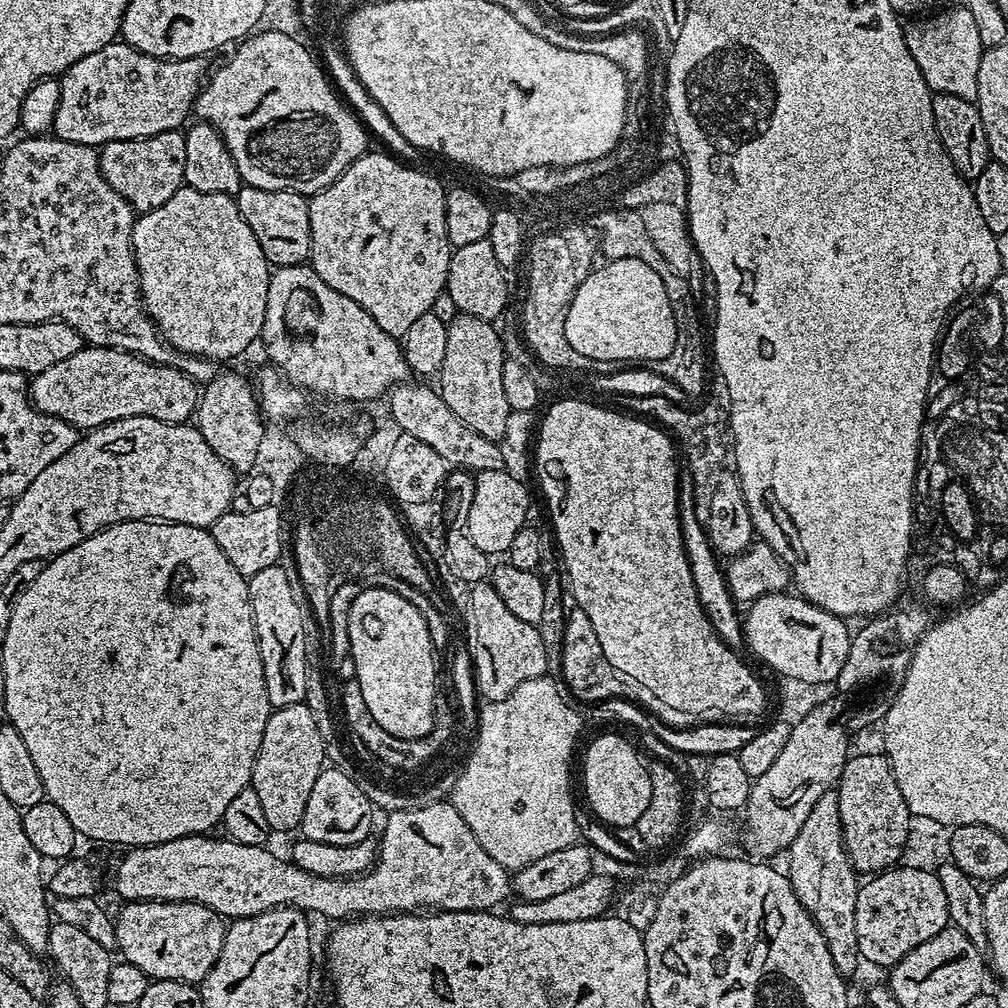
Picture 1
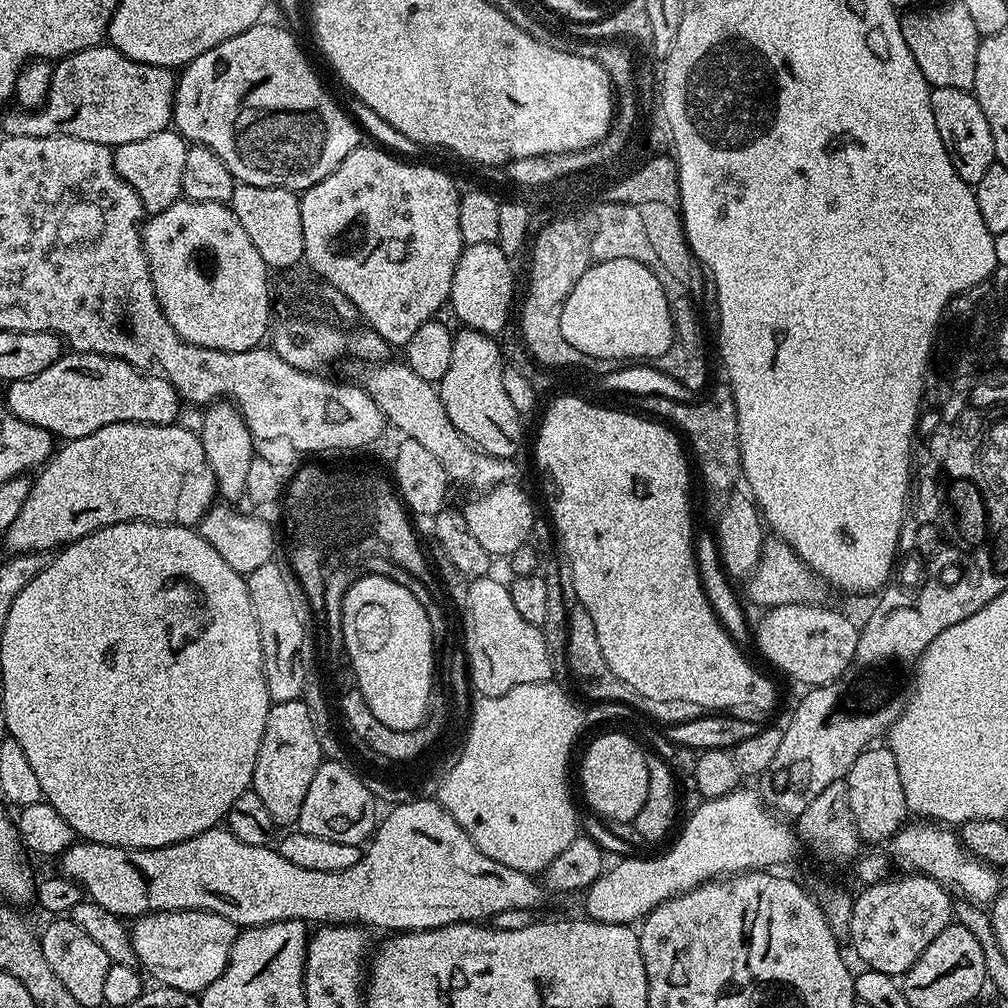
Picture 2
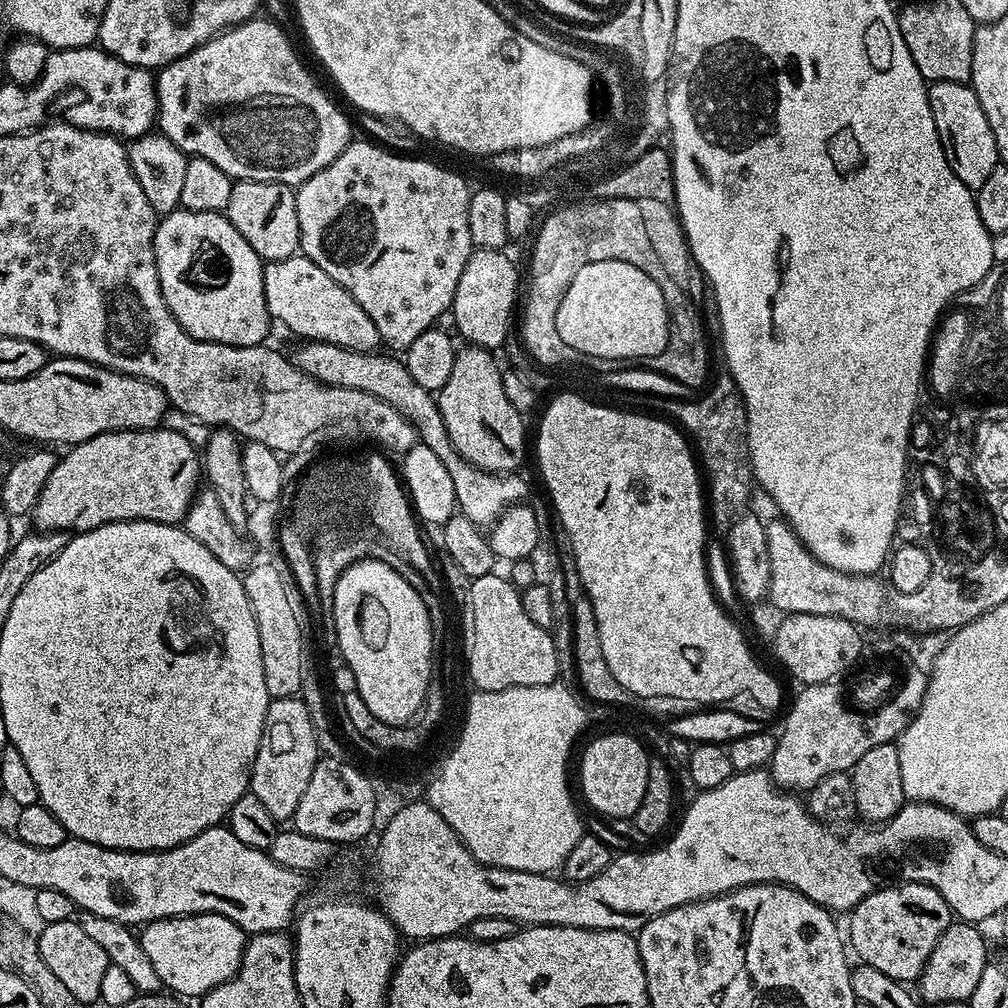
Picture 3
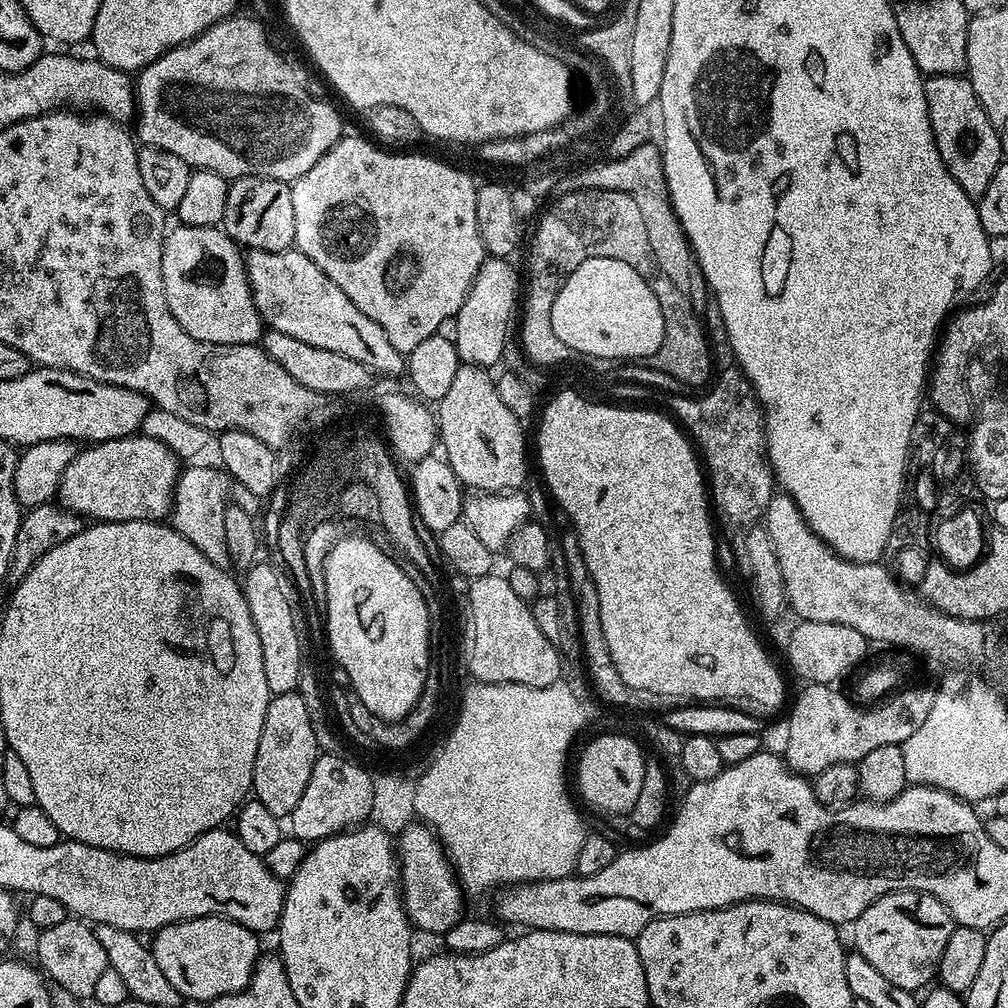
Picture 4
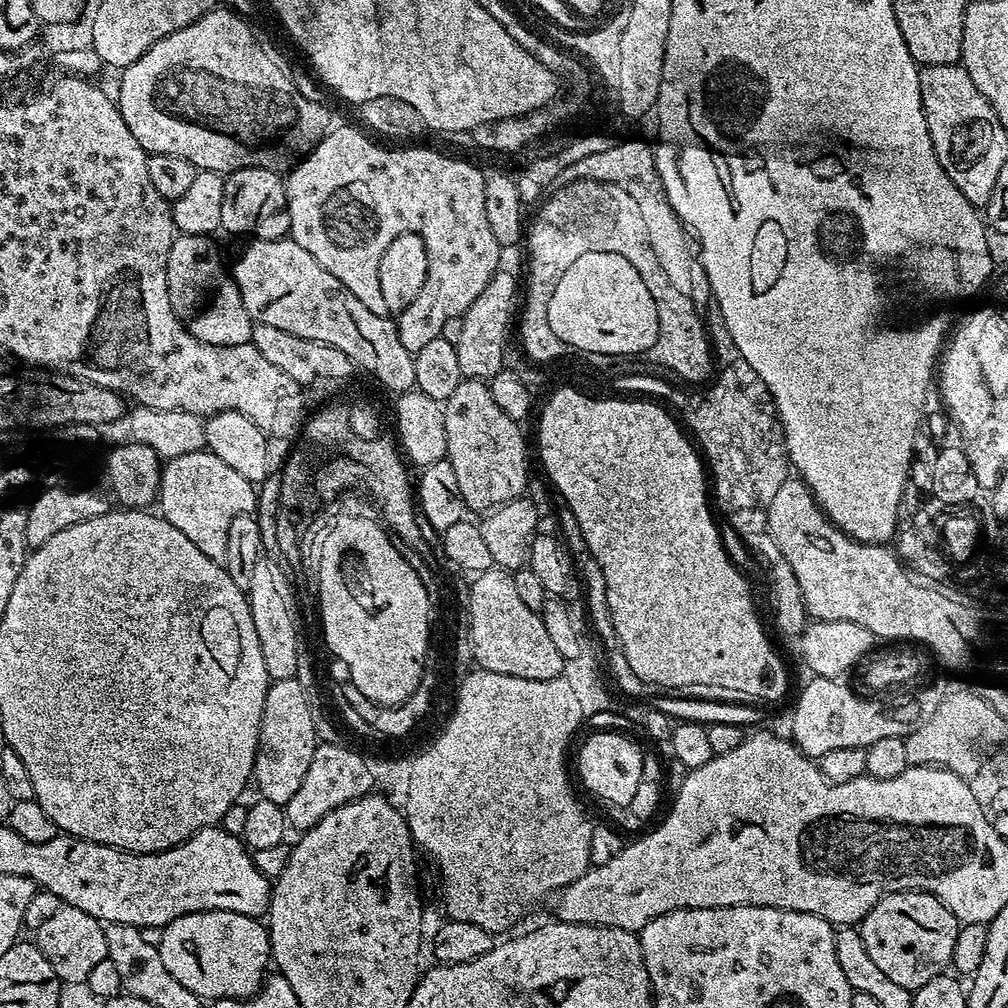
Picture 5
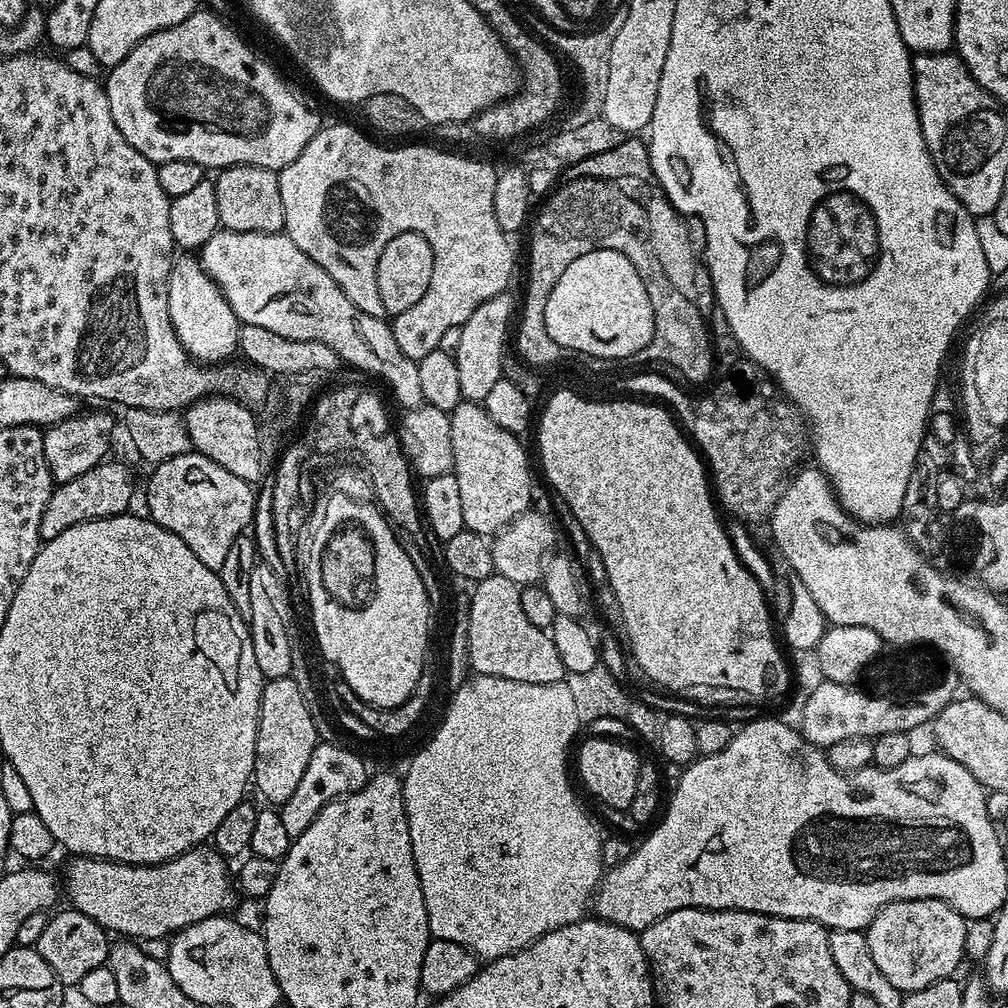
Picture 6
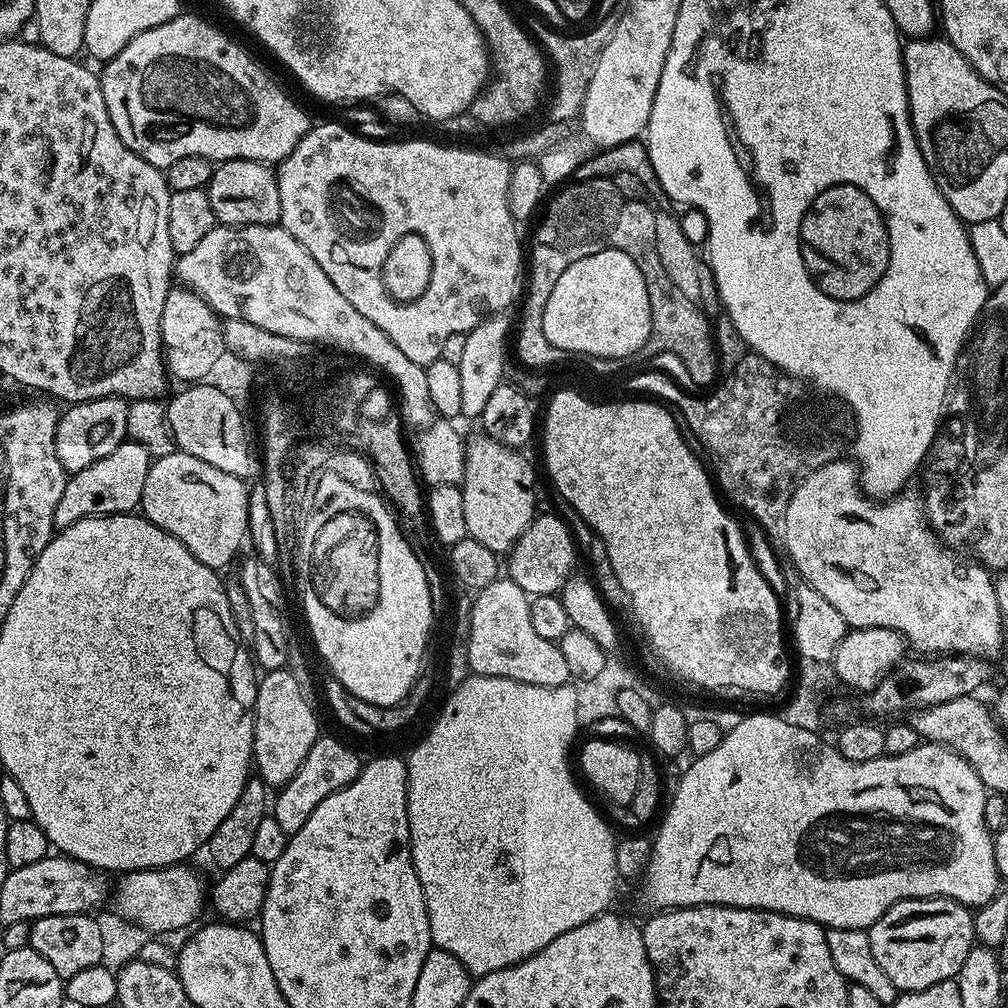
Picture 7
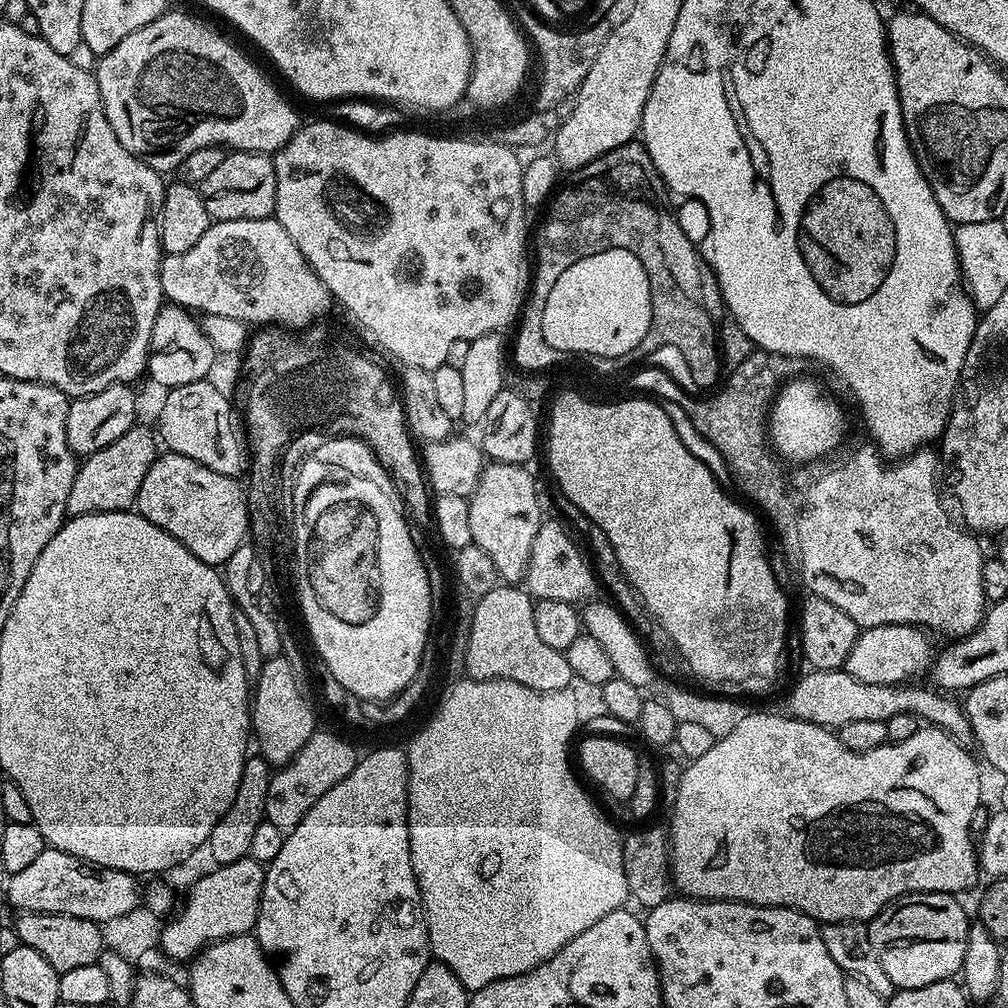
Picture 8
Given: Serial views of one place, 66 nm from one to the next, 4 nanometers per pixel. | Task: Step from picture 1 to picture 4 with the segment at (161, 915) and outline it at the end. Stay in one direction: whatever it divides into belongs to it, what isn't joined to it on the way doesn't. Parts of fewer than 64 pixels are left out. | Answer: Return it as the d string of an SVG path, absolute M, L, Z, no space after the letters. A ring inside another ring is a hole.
M199 916L193 920L179 920L176 924L166 925L151 937L150 947L162 974L174 990L180 992L181 997L188 999L189 996L192 1000L207 1002L215 1000L217 996L229 996L248 987L256 961L262 955L260 940L257 933L224 916Z

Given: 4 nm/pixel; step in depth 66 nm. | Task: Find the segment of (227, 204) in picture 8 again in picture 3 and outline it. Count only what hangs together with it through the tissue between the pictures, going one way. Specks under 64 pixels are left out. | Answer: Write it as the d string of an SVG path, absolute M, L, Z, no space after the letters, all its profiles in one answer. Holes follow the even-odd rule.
M238 180L230 190L230 202L226 209L228 221L254 246L265 262L285 260L300 252L300 227L298 206L293 185L261 180Z

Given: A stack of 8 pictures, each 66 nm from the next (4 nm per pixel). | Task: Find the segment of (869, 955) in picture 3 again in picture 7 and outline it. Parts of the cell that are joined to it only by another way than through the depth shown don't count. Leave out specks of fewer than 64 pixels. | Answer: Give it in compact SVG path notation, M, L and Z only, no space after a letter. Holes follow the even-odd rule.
M941 896L903 900L890 906L890 910L867 929L870 950L874 950L878 966L882 966L886 978L890 978L900 992L926 990L926 986L955 978L962 970L966 954L970 954L974 946L972 917L973 913L965 905Z

